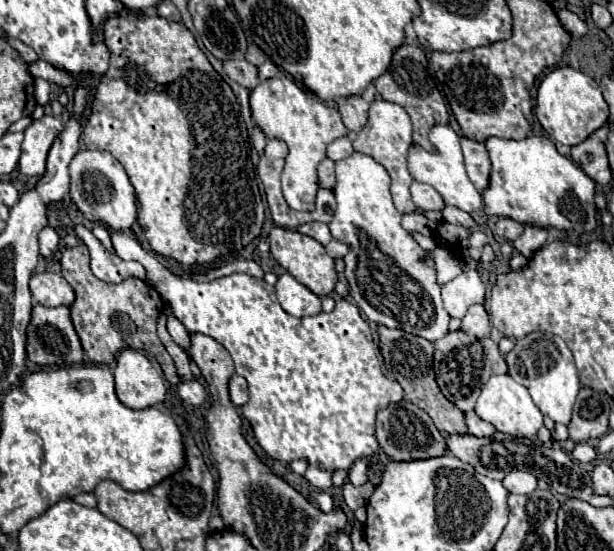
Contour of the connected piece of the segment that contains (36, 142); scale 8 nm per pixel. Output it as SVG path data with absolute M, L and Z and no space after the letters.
M44 115L34 119L24 133L22 153L18 159L18 171L28 177L40 177L46 171L48 149L52 147L56 135L62 131L62 121L54 115Z

